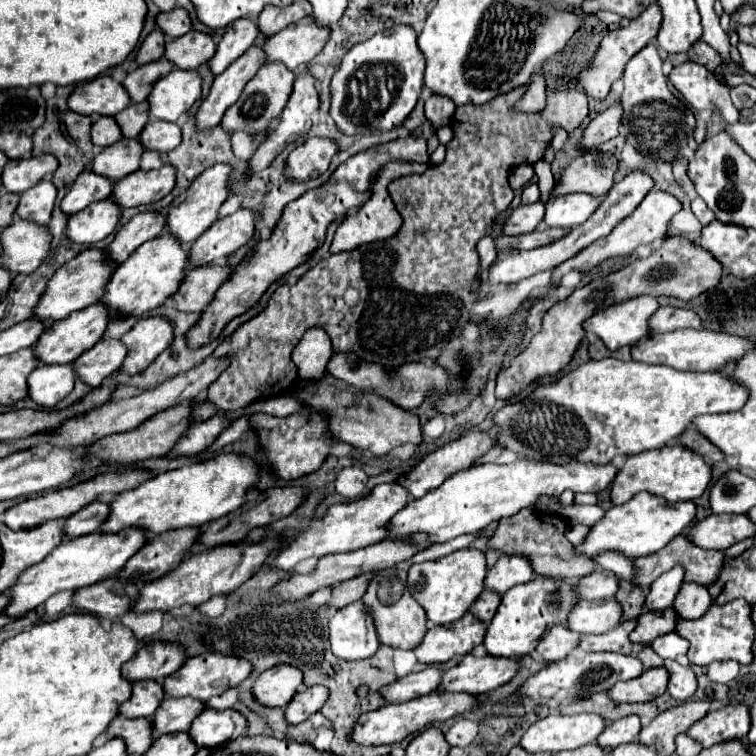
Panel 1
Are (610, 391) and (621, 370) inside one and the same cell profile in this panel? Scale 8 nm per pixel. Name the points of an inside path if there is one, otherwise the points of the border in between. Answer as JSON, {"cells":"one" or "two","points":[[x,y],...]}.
{"cells":"one","points":[[616,381]]}

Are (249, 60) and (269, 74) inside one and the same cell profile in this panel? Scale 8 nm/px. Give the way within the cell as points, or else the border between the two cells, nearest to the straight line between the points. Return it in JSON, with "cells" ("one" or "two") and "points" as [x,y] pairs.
{"cells":"two","points":[[221,124],[221,118],[228,110],[228,107],[231,107],[238,101],[246,83],[255,77],[255,74],[260,71],[263,63],[265,63]]}

